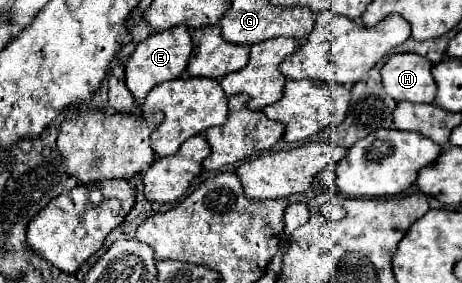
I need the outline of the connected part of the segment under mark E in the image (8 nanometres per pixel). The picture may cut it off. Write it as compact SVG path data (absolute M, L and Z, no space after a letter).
M176 26L176 28L152 34L150 38L146 38L144 42L140 42L136 46L136 50L132 52L132 56L126 62L126 86L128 86L128 90L132 92L132 96L138 102L142 102L156 84L182 76L182 72L188 66L190 54L192 54L192 38L190 38L188 26Z

